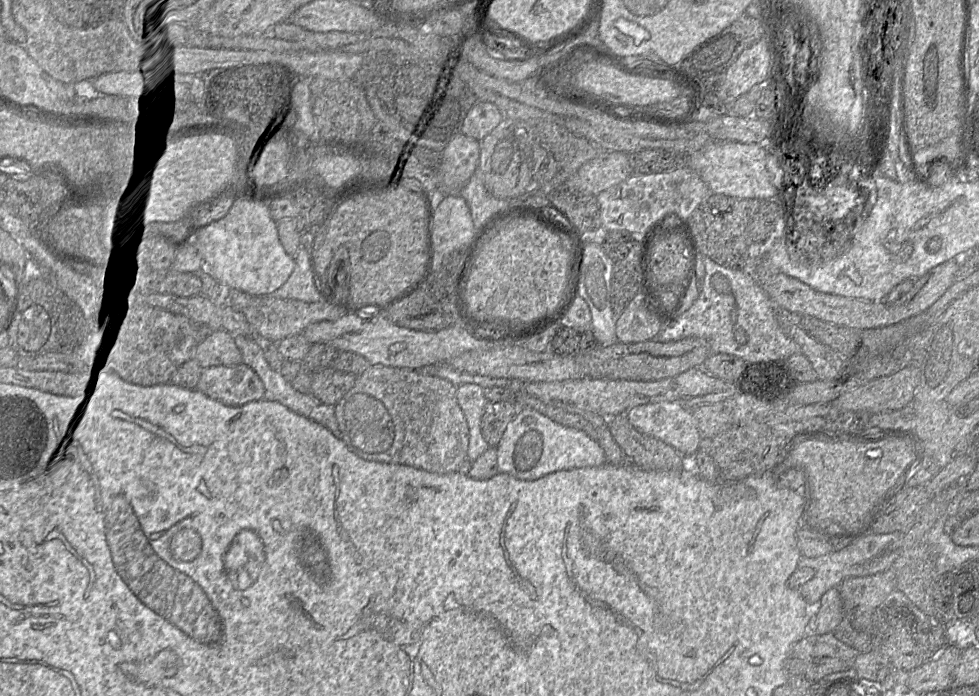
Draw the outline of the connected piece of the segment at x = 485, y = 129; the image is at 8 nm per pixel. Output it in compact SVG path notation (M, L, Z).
M478 101L466 115L461 133L481 141L503 120L499 108L490 102Z

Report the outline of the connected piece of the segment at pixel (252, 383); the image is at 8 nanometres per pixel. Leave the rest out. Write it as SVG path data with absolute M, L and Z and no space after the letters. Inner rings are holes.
M244 363L203 369L197 389L228 406L242 406L264 399L264 385Z

